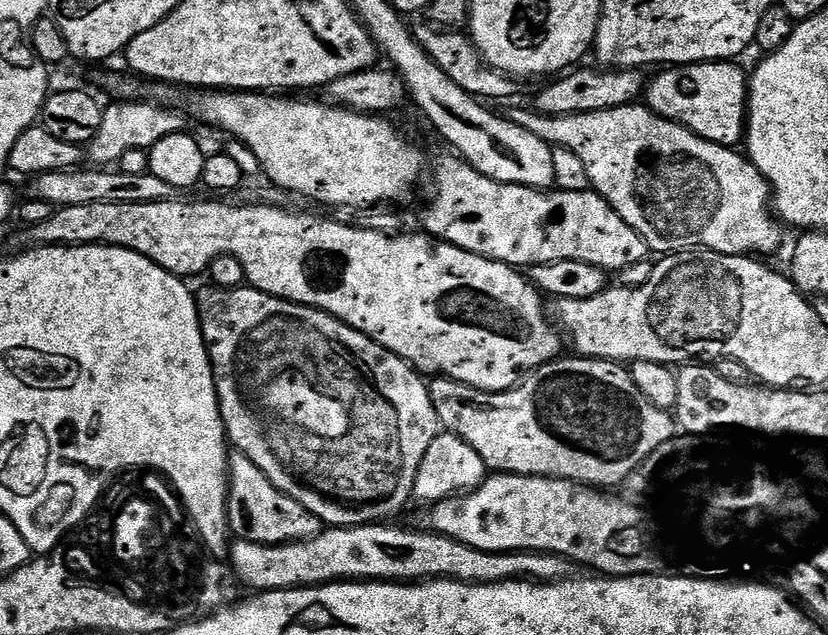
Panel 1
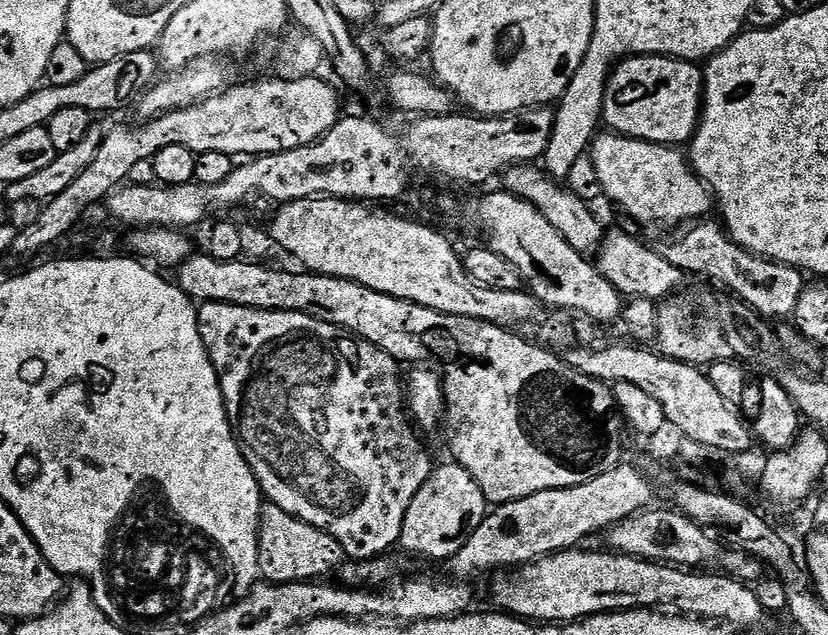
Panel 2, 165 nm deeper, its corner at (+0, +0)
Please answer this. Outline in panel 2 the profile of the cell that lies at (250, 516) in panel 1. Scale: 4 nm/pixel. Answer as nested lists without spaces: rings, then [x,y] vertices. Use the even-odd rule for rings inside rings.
[[[268,502],[260,513],[260,574],[270,584],[303,584],[339,573],[346,557],[342,546],[330,533],[318,530]]]

